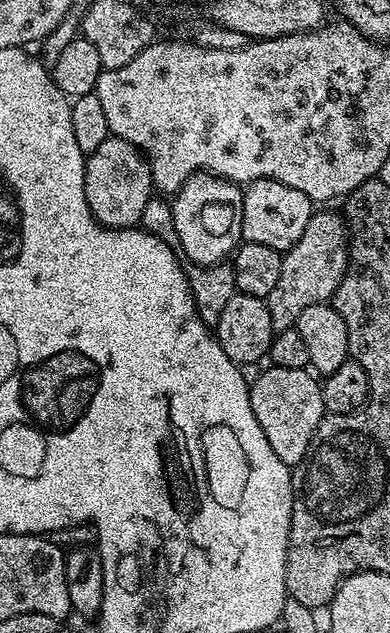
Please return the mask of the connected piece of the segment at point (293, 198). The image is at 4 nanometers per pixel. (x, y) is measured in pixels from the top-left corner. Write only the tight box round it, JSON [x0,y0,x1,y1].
[241,180,314,254]

